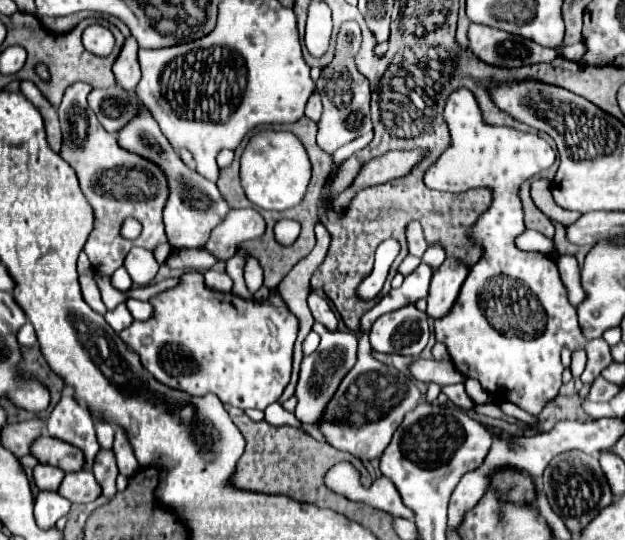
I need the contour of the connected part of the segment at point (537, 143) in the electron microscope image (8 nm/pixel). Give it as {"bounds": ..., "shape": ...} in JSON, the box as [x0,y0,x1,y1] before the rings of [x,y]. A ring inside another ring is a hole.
{"bounds":[424,88,584,416],"shape":[[[456,88],[448,94],[444,106],[444,122],[450,130],[450,148],[442,152],[442,156],[426,170],[424,184],[432,190],[444,192],[466,192],[472,188],[488,188],[492,192],[492,202],[488,210],[484,210],[476,224],[468,230],[470,240],[482,248],[482,258],[470,270],[466,282],[462,284],[460,296],[450,310],[450,314],[442,320],[436,320],[436,340],[444,342],[452,364],[464,378],[476,378],[488,394],[496,394],[502,400],[514,402],[524,412],[538,416],[548,402],[558,396],[562,386],[562,362],[560,352],[562,346],[568,344],[570,348],[584,346],[584,336],[578,326],[576,308],[568,302],[568,292],[560,280],[560,272],[554,260],[542,256],[540,252],[524,252],[516,246],[516,236],[520,236],[524,226],[524,210],[520,202],[520,186],[522,182],[534,178],[544,168],[554,164],[556,152],[550,144],[534,132],[520,132],[508,126],[490,126],[482,120],[482,112],[474,94],[468,88]],[[520,308],[520,316],[514,312]]]}

